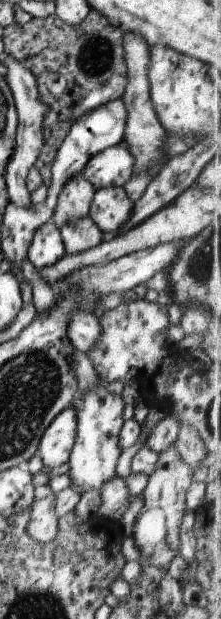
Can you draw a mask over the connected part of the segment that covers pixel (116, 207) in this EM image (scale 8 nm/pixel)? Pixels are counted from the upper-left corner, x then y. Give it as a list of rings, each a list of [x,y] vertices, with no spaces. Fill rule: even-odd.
[[[109,186],[95,191],[89,216],[95,226],[110,237],[126,228],[133,214],[133,205],[127,188]]]

